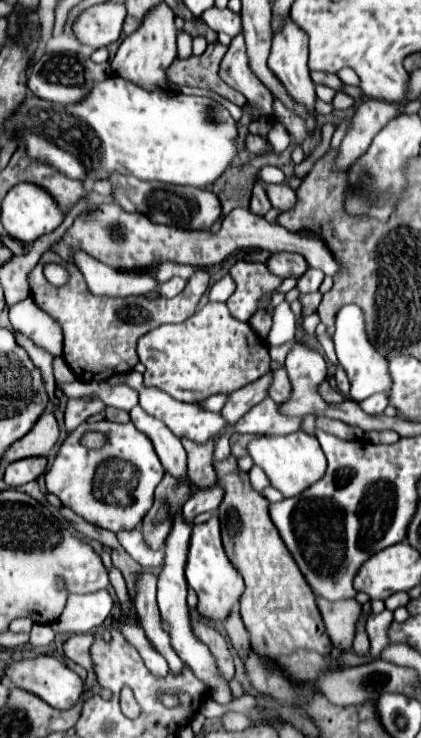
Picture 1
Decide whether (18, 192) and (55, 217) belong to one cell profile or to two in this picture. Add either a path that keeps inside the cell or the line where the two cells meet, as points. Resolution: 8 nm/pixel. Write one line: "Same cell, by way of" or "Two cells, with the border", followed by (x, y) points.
Same cell, by way of (33, 209), (48, 220)

